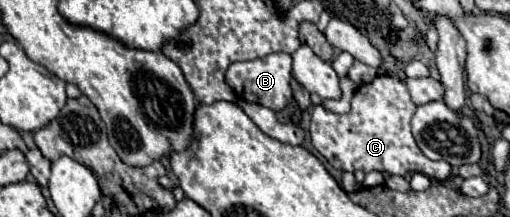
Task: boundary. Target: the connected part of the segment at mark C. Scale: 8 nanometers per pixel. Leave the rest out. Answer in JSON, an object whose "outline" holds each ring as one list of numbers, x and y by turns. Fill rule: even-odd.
{"outline":[[377,76,369,84,361,84,351,100,351,110,347,114,333,114,323,104,313,108,311,114,311,142,327,158,327,162,343,172,389,172,405,176,411,172,421,172,439,182,447,180,453,168,439,160,433,162,423,156,411,134,411,116,415,104,409,96,407,86,395,76]]}

